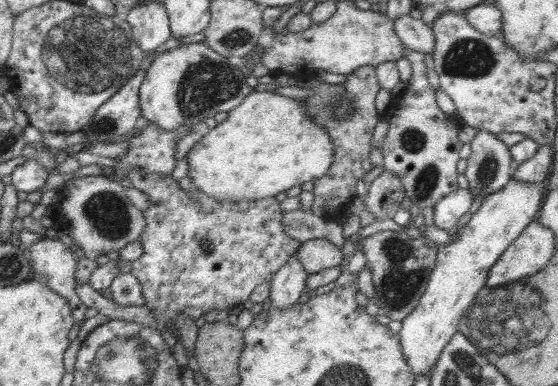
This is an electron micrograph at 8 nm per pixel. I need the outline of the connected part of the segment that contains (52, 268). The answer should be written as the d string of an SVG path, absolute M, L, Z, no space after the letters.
M47 237L42 238L25 250L29 251L29 262L31 261L32 263L34 280L45 283L45 285L51 288L56 294L68 298L74 317L74 333L76 333L77 329L81 327L81 324L85 321L85 314L88 309L83 302L80 302L79 298L77 298L77 294L74 292L76 284L75 270L77 270L77 264L79 264L78 253L64 245L59 239L49 239Z

